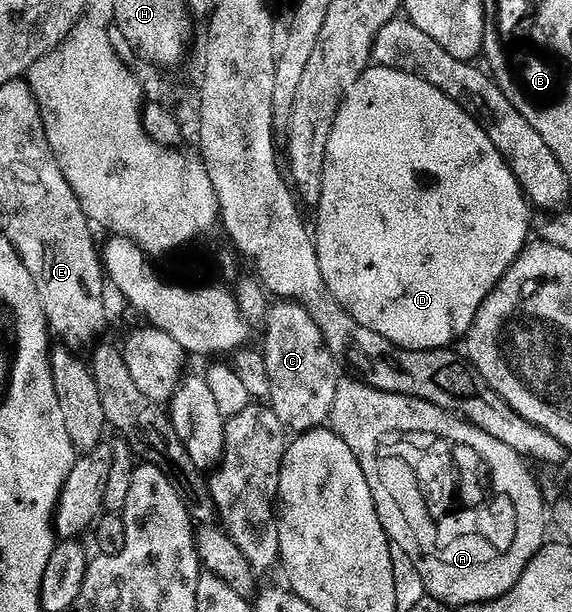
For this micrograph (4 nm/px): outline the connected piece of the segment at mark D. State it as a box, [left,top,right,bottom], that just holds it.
[314,66,534,351]

